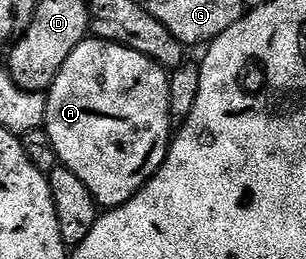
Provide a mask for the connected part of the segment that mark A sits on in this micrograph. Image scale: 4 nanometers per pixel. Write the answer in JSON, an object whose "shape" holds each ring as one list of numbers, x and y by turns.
{"shape":[[93,36,87,37,86,41,78,45,64,60,56,80,50,85,46,94,46,125,44,129,48,132,48,140,52,140,52,148,56,148,56,156,59,163,68,168,68,172,74,173,84,185,88,187,88,192,98,202,99,207,113,208,123,206,136,192,140,192,142,187,151,176,162,166,162,161,166,159,166,152,170,148,172,141,172,119,170,116,170,74,160,64,156,64,148,56,140,56,140,52,132,52,132,48,124,48,115,42,106,42,102,38]]}

